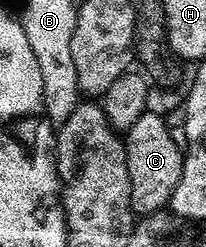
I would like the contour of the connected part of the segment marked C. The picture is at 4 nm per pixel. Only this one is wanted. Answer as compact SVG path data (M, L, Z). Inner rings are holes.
M152 109L145 110L138 121L126 133L126 146L128 148L128 176L130 177L130 206L137 216L153 215L155 211L163 211L172 202L172 194L182 177L184 168L184 151L170 137L169 127L164 123L163 114L155 115Z

